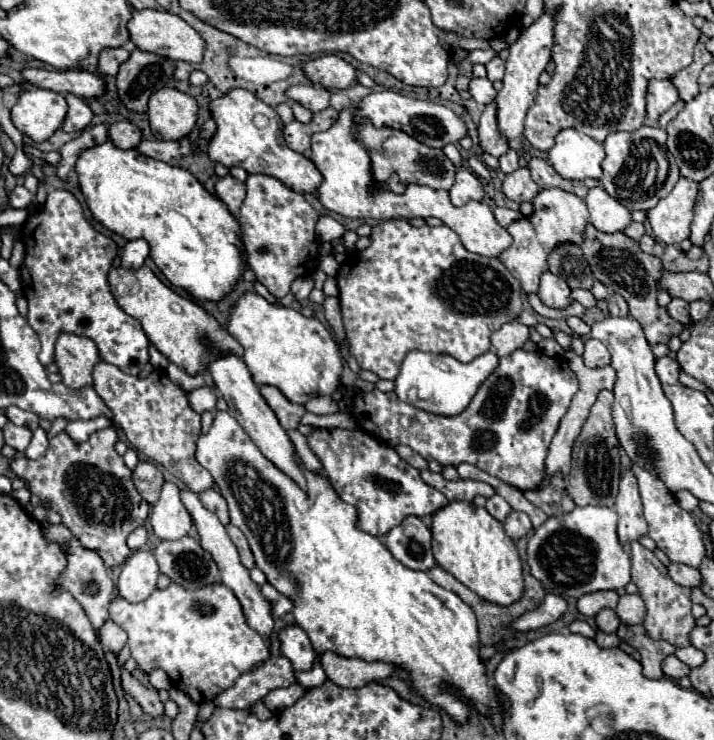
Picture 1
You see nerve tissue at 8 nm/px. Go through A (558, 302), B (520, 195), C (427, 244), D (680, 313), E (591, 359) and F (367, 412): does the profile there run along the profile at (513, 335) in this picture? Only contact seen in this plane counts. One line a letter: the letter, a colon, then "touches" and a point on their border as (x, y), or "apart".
A: apart
B: apart
C: touches (496, 329)
D: apart
E: apart
F: touches (511, 352)

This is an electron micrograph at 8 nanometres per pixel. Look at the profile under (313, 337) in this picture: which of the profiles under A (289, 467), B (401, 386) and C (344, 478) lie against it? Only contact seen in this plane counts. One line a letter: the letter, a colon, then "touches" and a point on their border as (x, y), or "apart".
A: touches (250, 372)
B: apart
C: apart

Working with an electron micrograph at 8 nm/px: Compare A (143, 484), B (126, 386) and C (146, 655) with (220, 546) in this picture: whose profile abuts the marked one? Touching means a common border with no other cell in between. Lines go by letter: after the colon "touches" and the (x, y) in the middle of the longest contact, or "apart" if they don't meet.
A: apart
B: touches (189, 488)
C: touches (242, 609)

